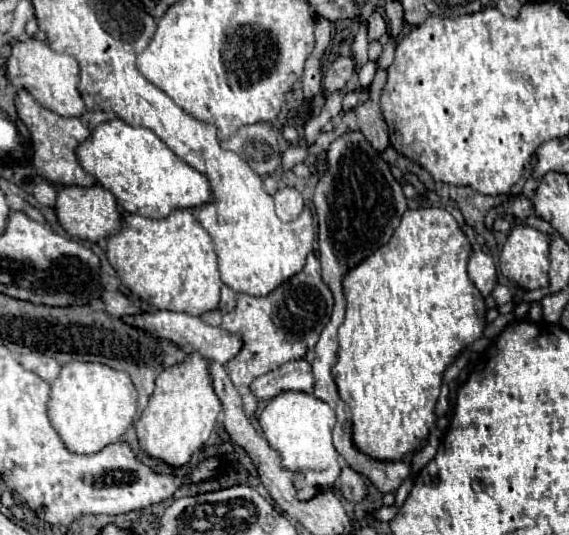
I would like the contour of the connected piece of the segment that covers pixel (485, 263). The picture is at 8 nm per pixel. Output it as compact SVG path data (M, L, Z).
M474 252L468 262L468 276L476 288L488 296L496 286L496 266L492 256L486 252Z

